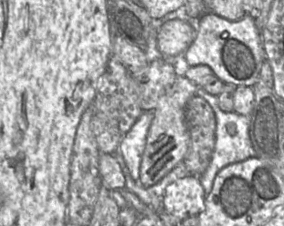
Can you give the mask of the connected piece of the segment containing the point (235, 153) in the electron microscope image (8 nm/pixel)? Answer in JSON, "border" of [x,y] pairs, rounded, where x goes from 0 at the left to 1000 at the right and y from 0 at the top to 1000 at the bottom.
{"border":[[[697,389],[690,420],[722,438],[761,518],[757,650],[743,712],[697,788],[725,863],[746,841],[764,765],[799,730],[901,690],[877,602],[880,509],[789,496],[768,460],[768,425]]]}

